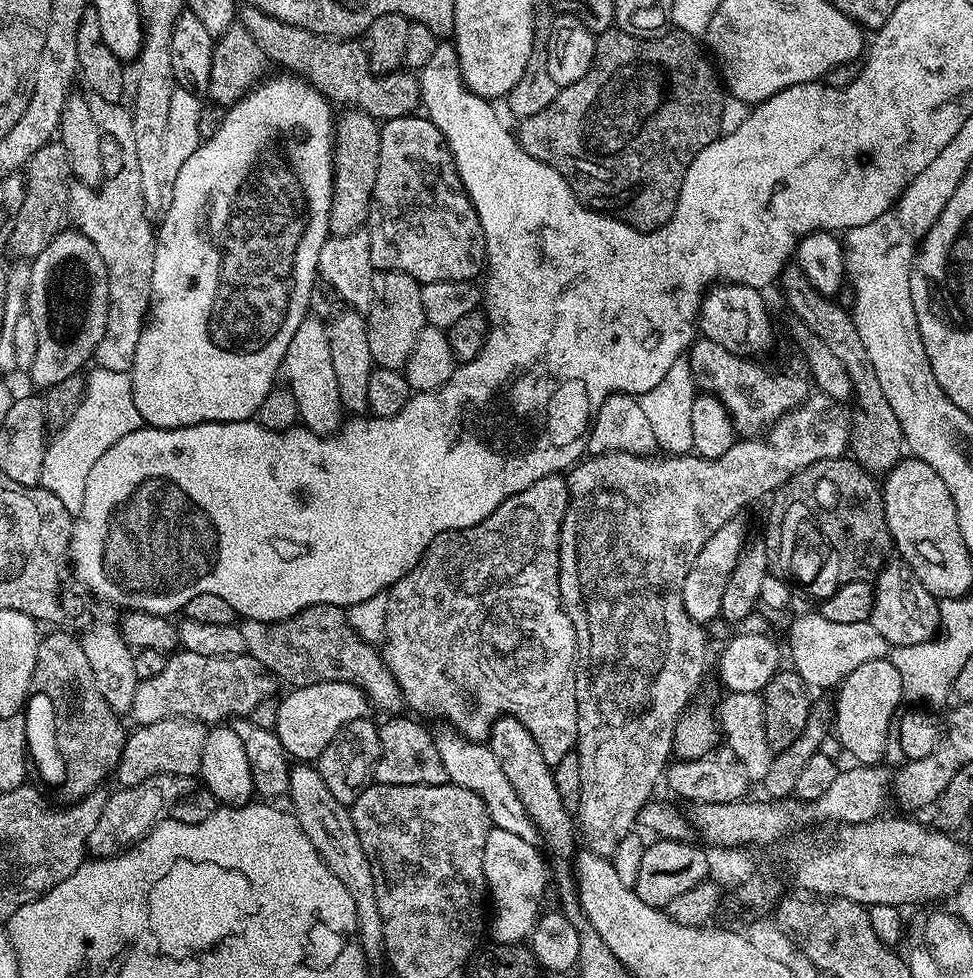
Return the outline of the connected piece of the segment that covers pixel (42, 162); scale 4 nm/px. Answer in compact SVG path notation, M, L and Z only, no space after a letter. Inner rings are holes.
M58 142L42 146L38 154L29 158L23 178L24 201L18 222L14 222L14 230L8 239L7 251L13 252L16 258L34 258L42 250L46 250L53 236L61 231L60 223L66 220L68 190L74 180L66 146Z

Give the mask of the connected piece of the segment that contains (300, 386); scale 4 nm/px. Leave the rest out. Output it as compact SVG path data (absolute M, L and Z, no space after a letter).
M315 314L305 316L302 326L294 330L290 346L286 346L282 369L287 378L286 386L298 402L299 423L322 437L341 431L342 409L338 398L338 382L334 378L334 362L330 359L328 324L325 321L320 321Z

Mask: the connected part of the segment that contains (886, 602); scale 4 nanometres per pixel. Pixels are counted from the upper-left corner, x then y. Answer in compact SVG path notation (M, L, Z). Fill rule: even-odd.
M899 558L889 559L888 563L874 577L876 597L872 607L870 623L890 646L914 646L937 635L940 626L940 609L935 596L930 595L926 586L918 582L914 570Z

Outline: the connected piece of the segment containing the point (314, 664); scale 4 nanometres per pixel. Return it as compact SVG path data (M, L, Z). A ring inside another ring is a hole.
M319 604L318 606L309 606L296 616L285 620L276 620L272 624L261 620L244 620L239 627L242 630L242 638L246 638L247 655L258 658L258 662L262 662L262 666L266 666L266 670L270 670L272 675L281 681L289 680L289 685L297 688L331 680L352 683L364 692L369 705L375 711L376 708L380 712L388 712L384 714L400 714L405 711L404 695L394 674L390 674L381 649L377 645L366 642L354 631L350 626L345 609L333 604Z

